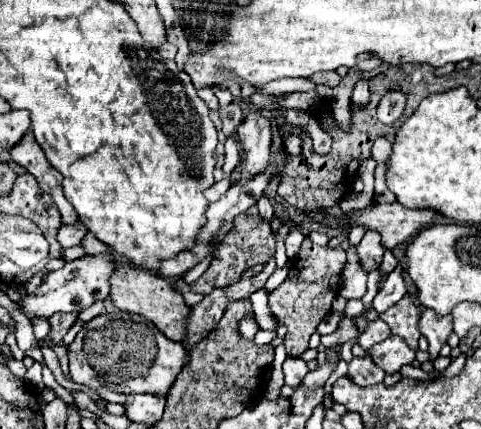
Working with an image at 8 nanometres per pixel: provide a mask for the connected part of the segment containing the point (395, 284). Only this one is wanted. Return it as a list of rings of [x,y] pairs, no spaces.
[[[397,268],[395,272],[391,272],[387,276],[383,288],[377,292],[377,296],[373,300],[373,308],[375,308],[377,314],[383,314],[387,308],[397,304],[403,296],[405,296],[405,282],[403,282],[401,270]]]

